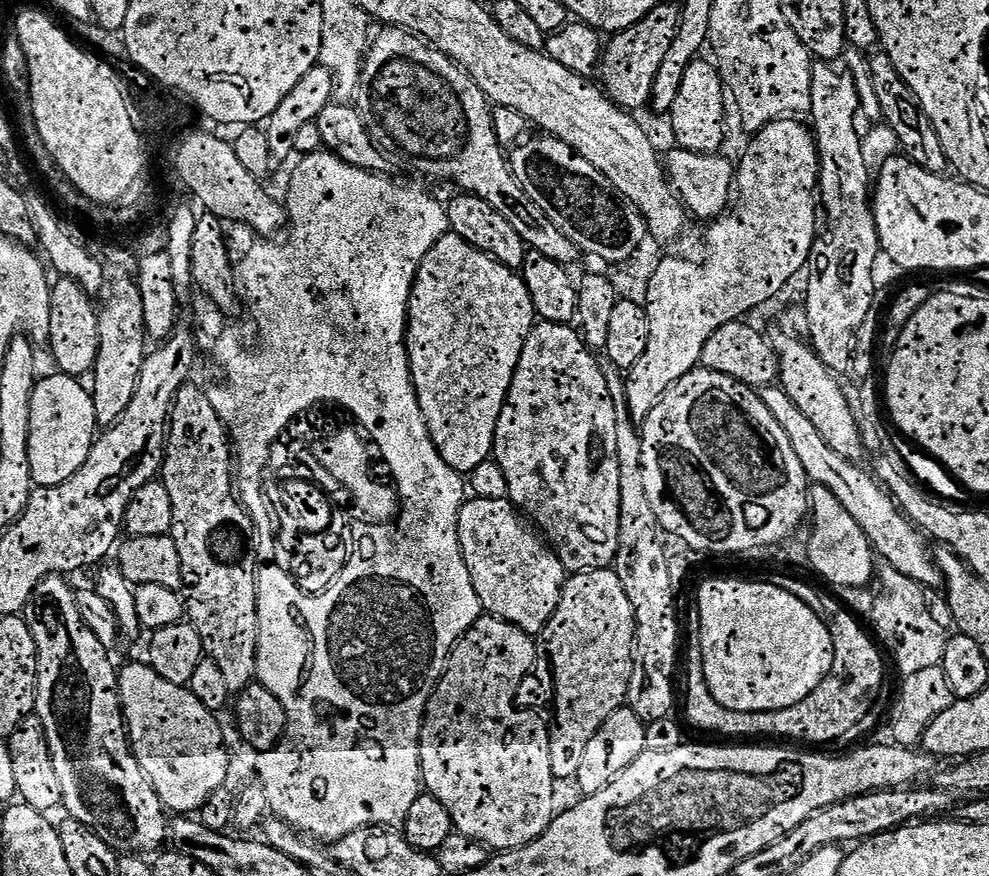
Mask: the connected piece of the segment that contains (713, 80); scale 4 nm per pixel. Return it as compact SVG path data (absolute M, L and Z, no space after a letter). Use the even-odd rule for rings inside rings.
M697 58L686 66L686 74L682 74L682 86L678 89L678 98L674 98L674 106L670 113L672 120L672 132L676 135L675 143L679 147L691 152L707 152L716 154L721 151L724 144L724 100L726 101L726 89L720 78L720 70L711 59Z

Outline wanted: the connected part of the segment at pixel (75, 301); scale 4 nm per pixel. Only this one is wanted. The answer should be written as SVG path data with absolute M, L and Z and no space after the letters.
M57 279L51 285L50 294L50 330L46 341L52 347L52 356L61 373L66 376L84 378L91 373L98 358L98 326L100 317L97 305L92 305L93 297L78 282Z

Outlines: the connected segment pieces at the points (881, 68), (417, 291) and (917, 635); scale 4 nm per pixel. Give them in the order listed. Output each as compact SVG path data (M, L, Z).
M886 54L879 55L871 57L873 60L868 64L868 72L872 75L872 92L876 95L876 104L884 115L883 123L890 130L894 130L900 143L899 151L913 164L922 166L922 170L932 172L935 176L944 176L950 165L946 158L946 150L942 150L942 142L938 142L938 130L934 130L930 118L926 118L924 111L916 103L914 90L906 86L902 74L898 74L891 58Z
M449 231L447 236L438 238L438 242L434 242L430 254L426 254L426 258L422 258L416 281L412 287L412 297L408 303L408 339L406 341L408 364L416 364L416 376L412 379L412 384L413 386L420 384L420 392L416 397L418 402L424 400L424 403L421 404L422 414L426 418L430 438L434 442L438 454L442 454L442 462L446 462L446 466L450 466L456 472L471 474L474 466L482 466L482 462L486 462L492 456L492 443L498 426L498 418L502 414L502 406L507 401L510 382L514 378L518 366L518 358L522 354L526 338L531 334L537 320L534 302L530 298L530 290L526 290L523 275L502 266L502 262L498 262L492 256L470 246L470 242L463 240L458 234Z
M887 566L879 569L878 584L879 580L880 593L872 604L871 627L874 632L876 627L875 635L890 656L892 651L892 656L900 667L899 675L906 677L918 674L918 670L940 667L949 633L942 626L938 626L938 622L934 622L934 617L930 615L930 610L926 610L924 585L914 582L914 578L906 578L906 574L898 574L898 570Z

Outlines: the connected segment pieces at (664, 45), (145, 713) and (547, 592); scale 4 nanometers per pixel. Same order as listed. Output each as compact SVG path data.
M662 2L658 6L654 6L654 10L650 10L650 14L646 14L634 26L623 28L622 31L615 33L611 37L612 40L603 45L602 63L598 68L598 76L600 72L599 83L602 85L603 91L609 100L616 105L617 108L623 108L629 113L636 114L639 108L647 109L652 98L652 87L654 86L654 78L658 74L658 70L662 70L662 62L666 58L666 53L670 50L670 46L674 42L674 38L678 34L678 26L680 25L680 4L668 4Z
M147 662L121 667L118 672L118 691L132 752L165 809L172 814L199 813L210 794L229 783L228 752L224 749L224 732L216 721L219 720L217 713L206 710L206 706L202 706L202 702L198 702L198 698L194 698L185 685L166 682L166 678L162 678Z
M465 499L458 514L458 538L462 546L462 558L466 562L466 570L470 570L470 582L474 582L474 594L478 594L481 609L487 615L497 616L500 620L518 626L523 632L543 633L554 610L558 610L566 573L562 562L556 557L556 553L525 523L516 505L509 499Z

